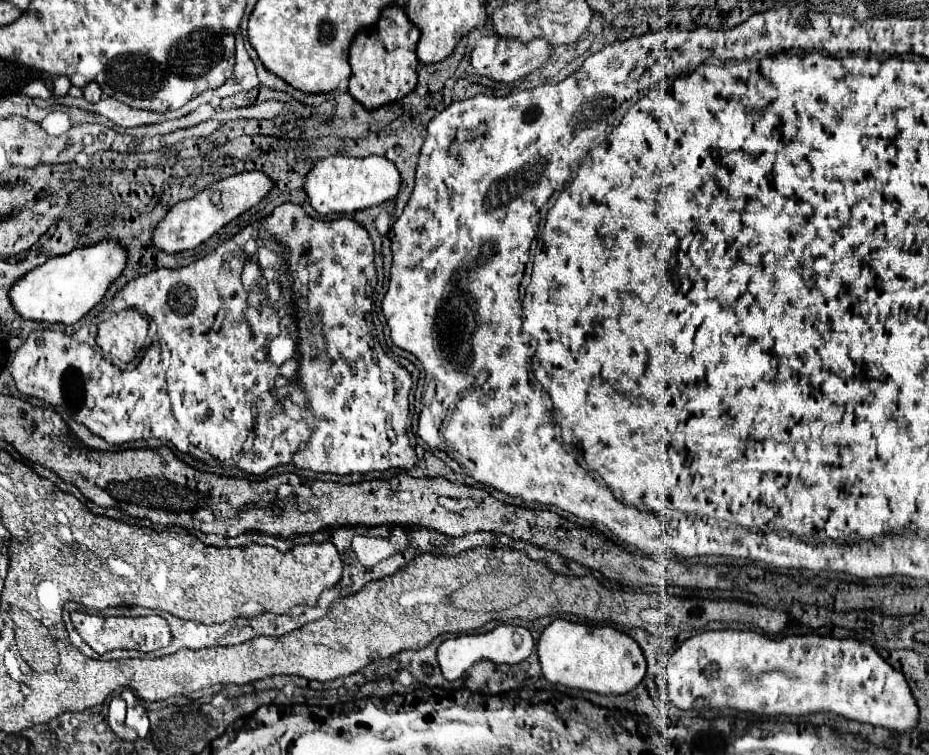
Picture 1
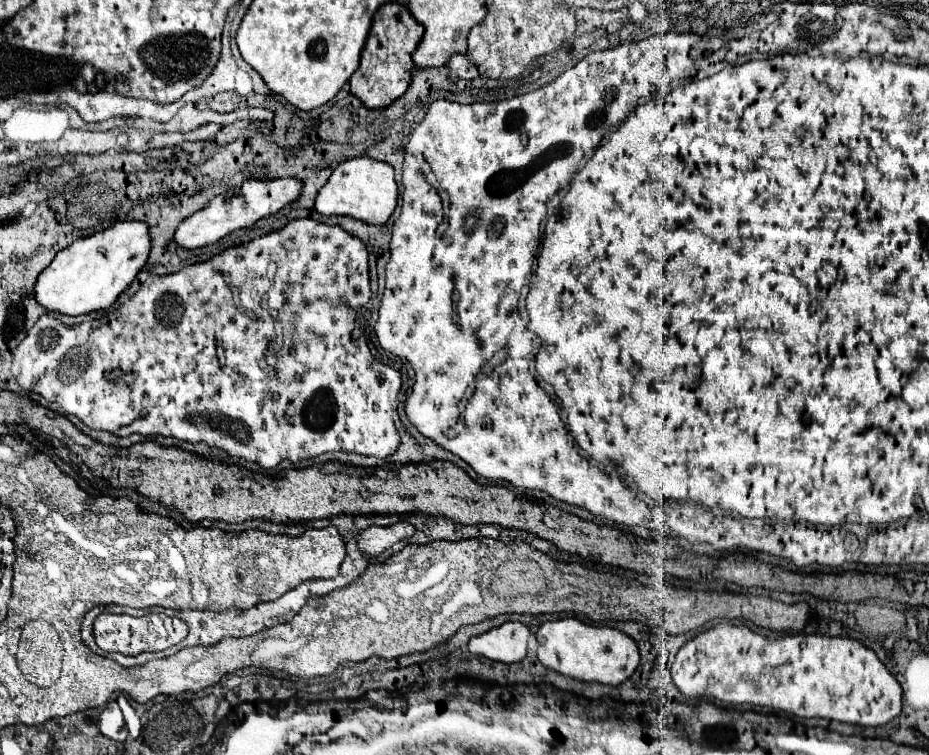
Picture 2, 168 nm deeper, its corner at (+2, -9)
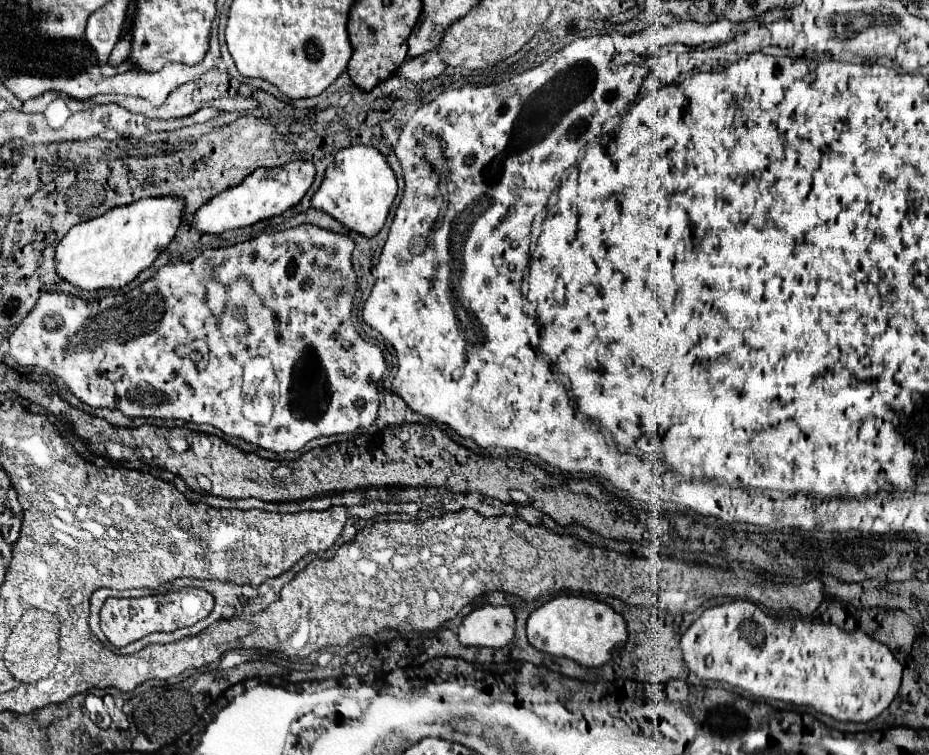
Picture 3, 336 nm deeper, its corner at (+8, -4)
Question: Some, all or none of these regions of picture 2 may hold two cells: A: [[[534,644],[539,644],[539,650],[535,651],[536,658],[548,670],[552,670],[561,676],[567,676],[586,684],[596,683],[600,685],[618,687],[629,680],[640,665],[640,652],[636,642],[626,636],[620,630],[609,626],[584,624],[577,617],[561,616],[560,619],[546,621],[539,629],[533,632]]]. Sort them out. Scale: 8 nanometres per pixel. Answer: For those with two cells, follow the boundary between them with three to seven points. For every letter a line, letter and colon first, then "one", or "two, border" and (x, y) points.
A: one

